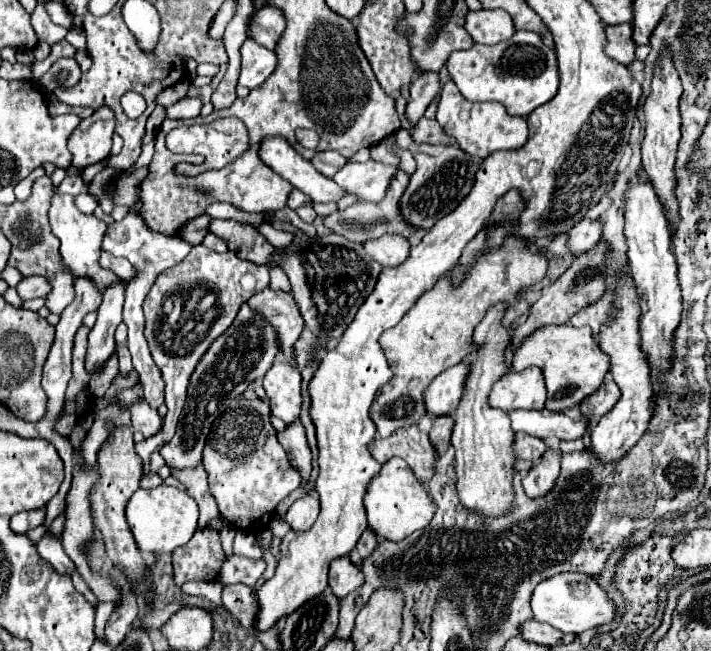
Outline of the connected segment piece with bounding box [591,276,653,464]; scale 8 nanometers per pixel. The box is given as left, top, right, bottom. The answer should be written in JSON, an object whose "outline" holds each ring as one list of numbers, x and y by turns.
{"outline":[[631,276,625,278,623,288,619,290,619,312,617,318,611,326,605,326,599,334,599,346,605,354,611,358,611,374,617,386,621,388,621,398,613,406,605,418,601,418,593,428,591,428,591,448,593,456,601,464,617,464,621,458,627,456,627,452,639,442,639,438,645,434,647,424,651,420,651,408,649,408,649,398,653,396,653,384,651,384,651,370,649,364,645,362,645,356,641,354,639,348,639,330,637,330,637,320,639,320,639,306,637,306,637,294]]}

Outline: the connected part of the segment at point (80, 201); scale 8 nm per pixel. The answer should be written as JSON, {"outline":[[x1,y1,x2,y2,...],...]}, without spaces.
{"outline":[[79,194,79,196,75,198,75,206,77,206,83,214,93,214,93,210,97,208,97,202,95,202,95,198,89,196,89,194]]}

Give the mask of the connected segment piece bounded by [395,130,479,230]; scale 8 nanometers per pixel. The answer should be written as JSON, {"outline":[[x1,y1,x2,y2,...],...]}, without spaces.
{"outline":[[399,130,395,134,395,140,401,148,411,150,417,162,417,170,411,176,411,182,401,198,401,212,405,214,405,218,409,218,409,222,413,222,413,226,421,226,427,230,429,226,433,226,433,222,453,212,459,206,459,202,469,194,469,190,473,188,473,178,479,170,479,164,473,156,465,154,459,146,417,144,413,142,409,130]]}

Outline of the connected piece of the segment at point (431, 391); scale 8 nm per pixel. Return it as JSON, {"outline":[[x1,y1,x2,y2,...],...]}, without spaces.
{"outline":[[461,362,445,372,441,372,425,392,425,404,431,414,449,414,453,412,463,396,465,378,471,374,471,364]]}

